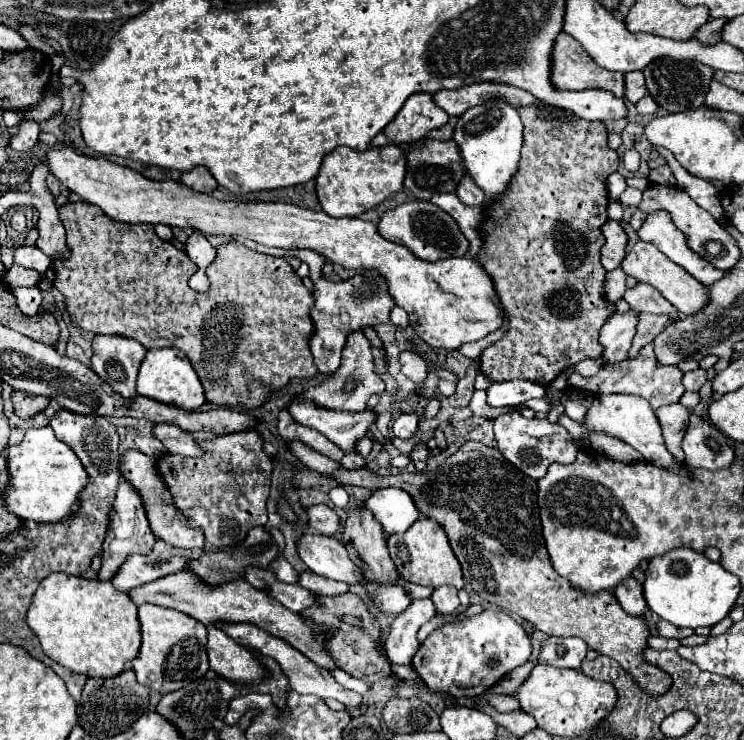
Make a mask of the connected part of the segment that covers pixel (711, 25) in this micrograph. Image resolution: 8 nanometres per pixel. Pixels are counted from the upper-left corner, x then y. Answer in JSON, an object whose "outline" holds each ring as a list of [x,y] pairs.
{"outline":[[[709,19],[709,21],[703,25],[703,29],[699,29],[699,31],[693,35],[693,39],[701,41],[703,45],[715,45],[715,43],[721,41],[721,29],[723,29],[725,23],[727,23],[727,21],[723,21],[723,19]]]}

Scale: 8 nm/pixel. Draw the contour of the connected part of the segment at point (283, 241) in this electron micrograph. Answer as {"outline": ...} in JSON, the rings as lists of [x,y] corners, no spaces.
{"outline":[[[69,143],[63,145],[63,149],[51,149],[47,151],[43,163],[47,165],[49,173],[69,191],[79,195],[81,201],[101,207],[111,219],[123,221],[123,223],[163,223],[169,227],[179,229],[191,229],[201,235],[223,235],[223,237],[243,237],[251,239],[255,243],[267,245],[267,247],[281,247],[281,249],[311,249],[319,255],[325,255],[331,263],[337,263],[347,269],[377,269],[381,275],[387,277],[389,293],[395,299],[399,307],[403,307],[409,313],[409,323],[417,337],[425,341],[433,349],[449,349],[455,351],[465,343],[479,341],[481,337],[497,331],[503,323],[503,313],[499,307],[499,297],[493,287],[491,277],[481,269],[481,265],[469,257],[451,257],[437,263],[419,261],[407,247],[391,243],[383,239],[375,227],[375,223],[357,219],[357,217],[331,217],[325,211],[313,211],[313,209],[301,209],[291,203],[237,203],[237,201],[221,201],[211,195],[203,195],[193,191],[191,187],[177,183],[177,181],[149,181],[137,171],[129,167],[121,167],[109,159],[93,159],[79,155]]]}

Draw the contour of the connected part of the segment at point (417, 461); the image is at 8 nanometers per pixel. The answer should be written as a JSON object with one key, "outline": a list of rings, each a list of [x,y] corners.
{"outline":[[[418,443],[412,451],[411,459],[413,459],[413,465],[415,465],[417,473],[423,473],[423,471],[425,471],[425,467],[427,467],[427,445],[425,443]]]}

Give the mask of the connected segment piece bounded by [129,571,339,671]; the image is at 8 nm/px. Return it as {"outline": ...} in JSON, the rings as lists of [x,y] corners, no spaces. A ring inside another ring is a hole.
{"outline":[[[179,571],[179,573],[171,573],[167,577],[161,577],[159,581],[151,581],[151,585],[141,585],[139,589],[131,589],[129,597],[135,601],[135,605],[153,603],[153,605],[183,611],[183,613],[191,615],[193,619],[201,621],[203,625],[213,625],[213,623],[257,625],[259,629],[271,633],[273,637],[287,641],[291,647],[301,651],[313,663],[317,663],[329,671],[339,669],[339,665],[333,661],[333,657],[329,653],[329,641],[333,639],[333,633],[335,633],[331,627],[319,625],[305,615],[289,611],[275,597],[255,589],[247,581],[235,581],[235,585],[223,585],[223,589],[207,589],[207,585],[199,585],[199,581],[195,581],[195,577],[191,577],[191,573]]]}

